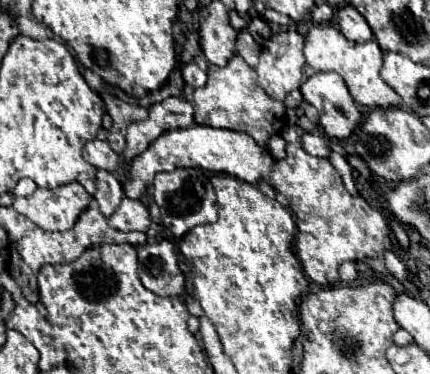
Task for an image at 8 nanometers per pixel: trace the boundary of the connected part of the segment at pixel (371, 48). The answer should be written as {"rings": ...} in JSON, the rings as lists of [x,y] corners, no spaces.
{"rings":[[[315,24],[307,36],[305,36],[305,58],[307,58],[307,64],[315,70],[315,72],[337,72],[347,88],[349,88],[349,94],[353,96],[353,100],[361,106],[369,106],[369,108],[397,108],[401,106],[401,98],[399,94],[387,86],[383,82],[383,78],[379,76],[379,70],[383,66],[383,50],[379,48],[379,44],[375,40],[371,42],[363,42],[363,44],[357,44],[357,42],[349,42],[347,38],[343,38],[343,34],[331,26],[331,24]]]}

